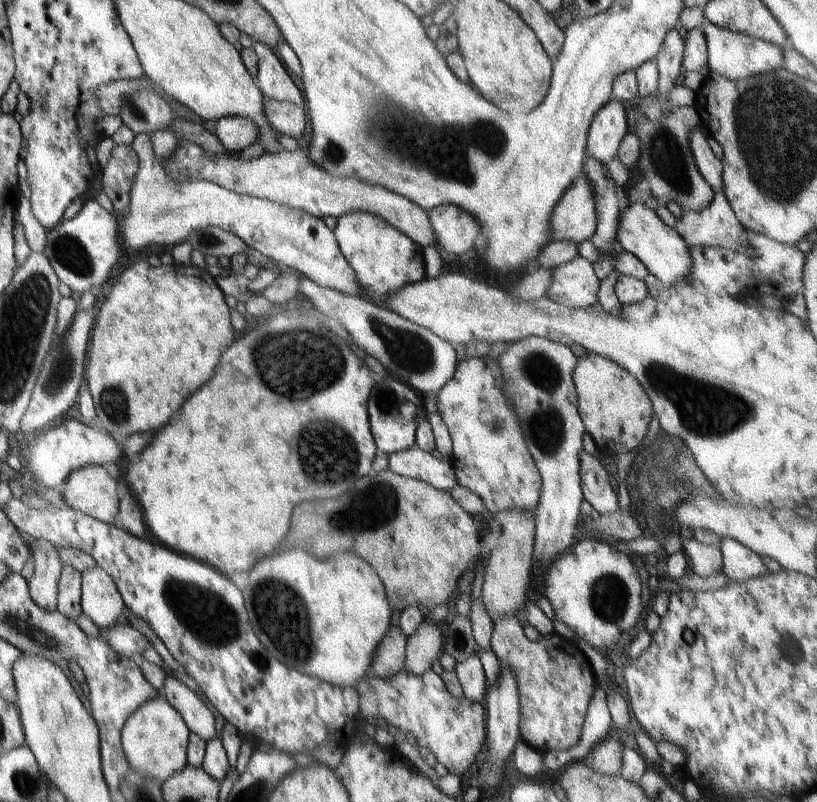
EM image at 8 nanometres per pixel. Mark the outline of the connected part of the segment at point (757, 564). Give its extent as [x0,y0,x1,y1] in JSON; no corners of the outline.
[718,537,770,582]

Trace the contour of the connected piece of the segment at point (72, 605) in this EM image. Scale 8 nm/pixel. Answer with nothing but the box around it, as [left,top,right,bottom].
[57,565,83,620]

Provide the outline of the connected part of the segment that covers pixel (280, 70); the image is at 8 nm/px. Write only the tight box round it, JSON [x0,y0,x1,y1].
[251,39,306,108]

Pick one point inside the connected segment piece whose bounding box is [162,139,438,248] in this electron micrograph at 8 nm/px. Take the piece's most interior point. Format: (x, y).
(288, 178)

